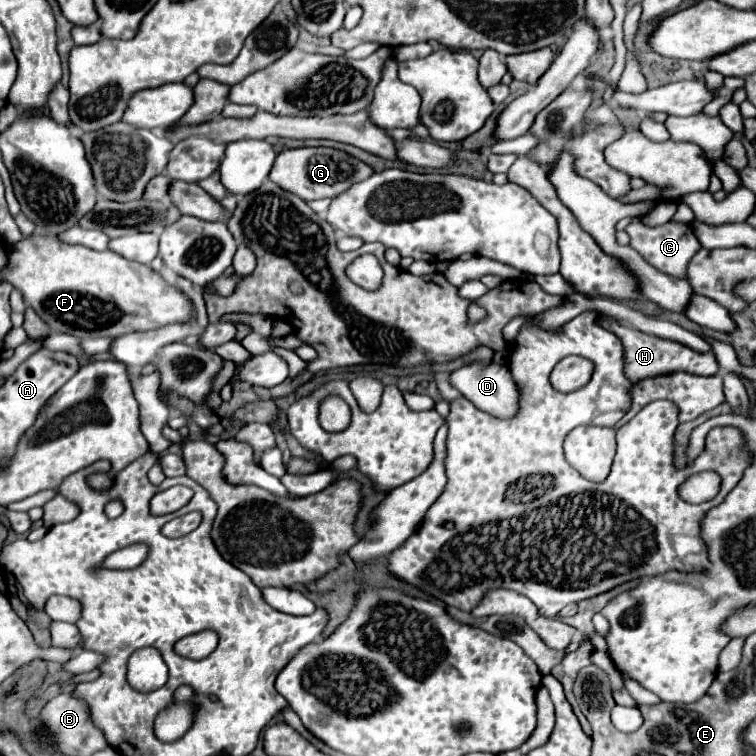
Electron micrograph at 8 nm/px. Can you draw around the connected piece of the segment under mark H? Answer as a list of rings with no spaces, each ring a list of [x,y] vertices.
[[[610,316],[602,318],[600,326],[606,330],[612,330],[620,338],[620,342],[624,346],[624,374],[630,382],[664,376],[664,374],[672,374],[672,372],[687,372],[698,374],[698,376],[714,376],[718,372],[718,362],[712,352],[702,354],[702,352],[696,352],[680,342],[658,338],[652,334],[644,334],[640,330],[634,330],[634,328],[620,324],[616,318],[610,318]]]

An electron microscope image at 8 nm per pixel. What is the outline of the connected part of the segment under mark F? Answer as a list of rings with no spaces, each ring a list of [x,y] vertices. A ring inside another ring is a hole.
[[[28,236],[8,250],[8,270],[2,278],[18,288],[36,314],[52,328],[78,338],[116,338],[130,332],[144,332],[168,324],[184,324],[194,316],[194,306],[178,288],[170,286],[150,266],[122,258],[116,252],[88,250],[86,246],[64,246],[56,236]]]

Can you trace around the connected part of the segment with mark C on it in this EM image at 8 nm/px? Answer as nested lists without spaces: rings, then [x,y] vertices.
[[[634,222],[626,228],[628,236],[630,236],[630,246],[652,266],[656,266],[660,272],[676,276],[676,278],[684,278],[686,274],[686,266],[692,258],[692,254],[696,254],[696,250],[700,250],[700,242],[696,240],[692,228],[688,224],[664,224],[664,226],[656,226],[656,228],[648,228],[640,222]]]

